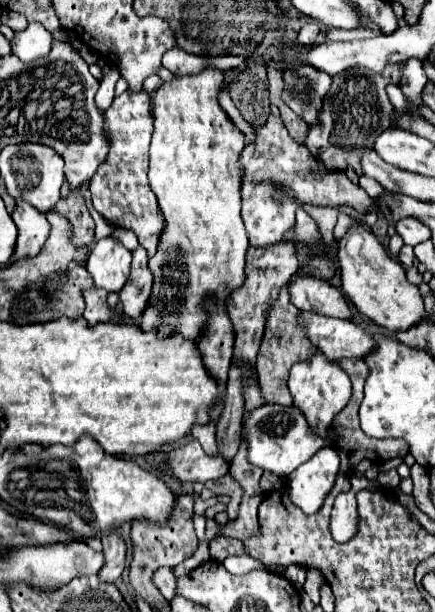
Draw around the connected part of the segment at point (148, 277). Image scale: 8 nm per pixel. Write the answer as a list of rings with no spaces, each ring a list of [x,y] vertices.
[[[135,248],[131,254],[133,254],[131,276],[123,286],[123,290],[119,292],[119,298],[121,298],[123,314],[133,320],[139,320],[149,304],[153,274],[147,266],[147,252],[143,252],[143,248]]]

